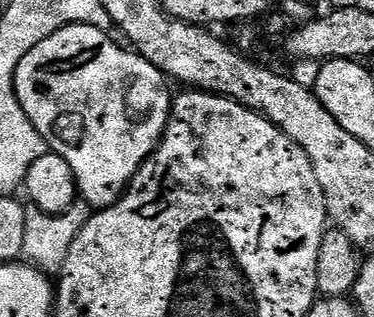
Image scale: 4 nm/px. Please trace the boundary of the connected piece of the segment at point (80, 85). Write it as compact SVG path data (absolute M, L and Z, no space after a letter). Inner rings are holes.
M71 24L54 34L50 34L50 38L46 38L46 42L38 42L38 46L34 46L34 50L30 50L30 54L26 54L26 58L22 58L16 71L16 93L22 110L26 110L30 122L34 122L38 134L42 134L45 145L55 155L66 158L66 162L70 162L70 170L74 170L76 175L79 199L84 200L92 210L108 208L124 195L124 191L128 189L128 184L138 174L140 167L151 158L156 147L160 145L160 140L168 125L174 99L174 92L168 89L169 81L164 73L156 69L149 60L142 58L139 52L129 50L123 43L120 43L121 45L115 44L108 35L109 33L103 28L95 28L89 24Z

